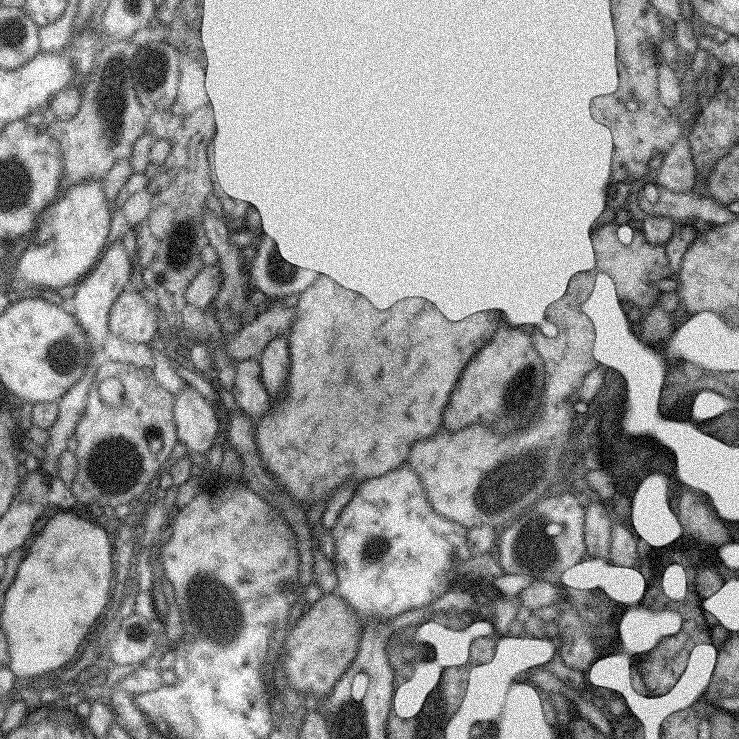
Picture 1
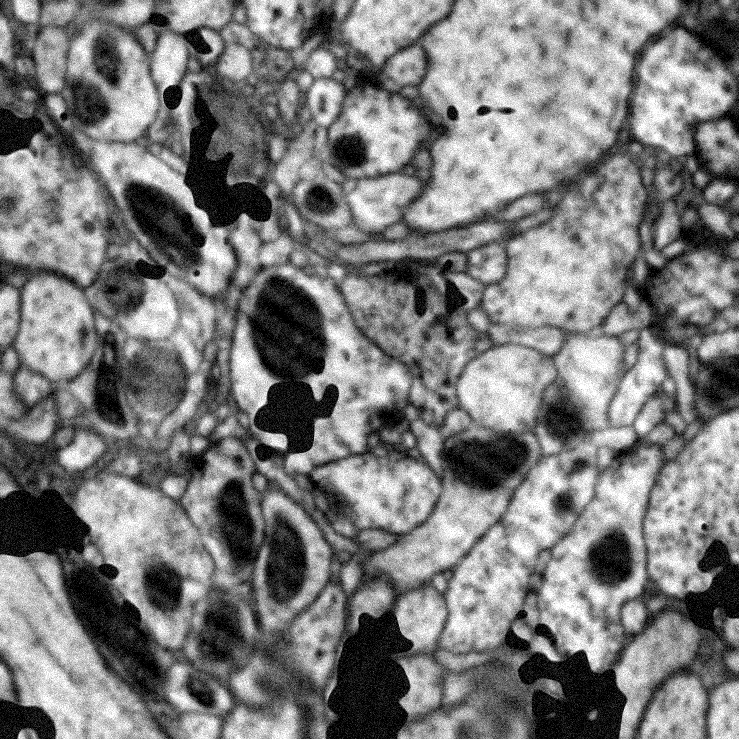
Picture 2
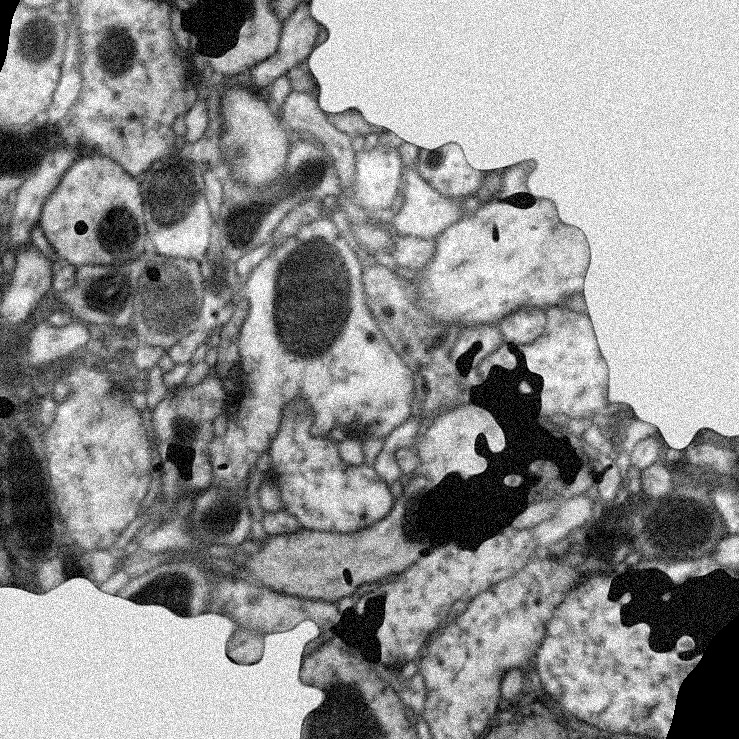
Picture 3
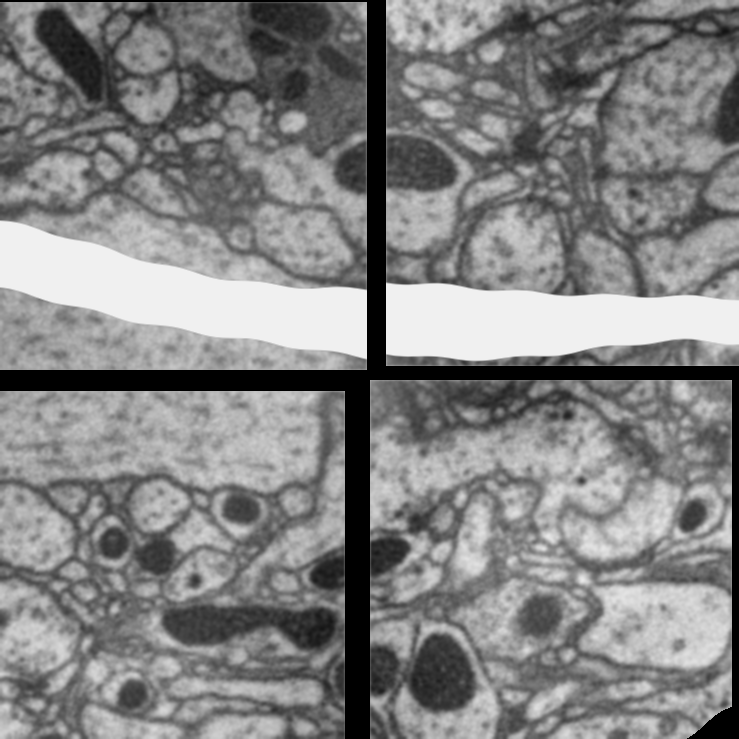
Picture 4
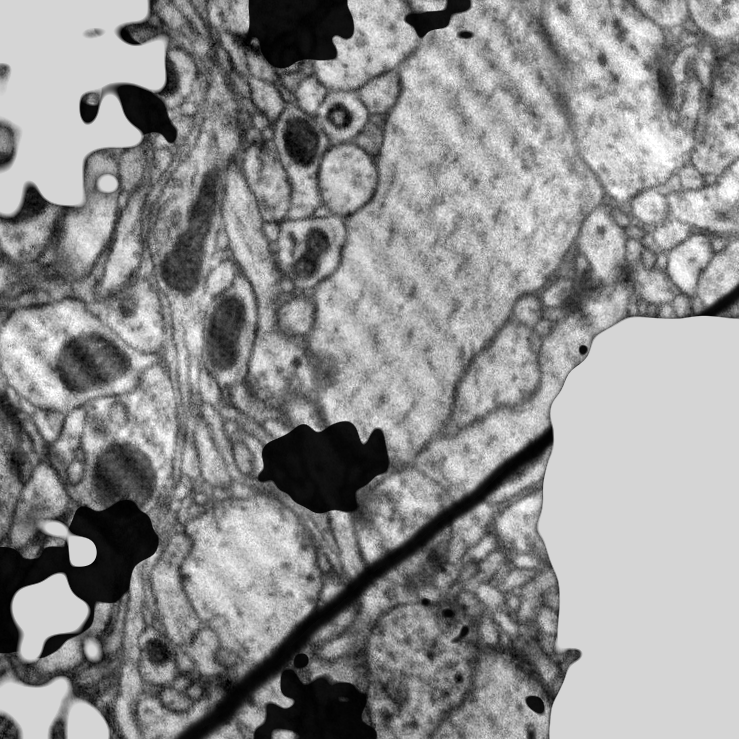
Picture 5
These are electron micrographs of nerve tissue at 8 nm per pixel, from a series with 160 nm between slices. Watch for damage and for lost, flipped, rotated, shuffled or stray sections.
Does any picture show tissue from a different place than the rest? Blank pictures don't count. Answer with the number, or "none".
none

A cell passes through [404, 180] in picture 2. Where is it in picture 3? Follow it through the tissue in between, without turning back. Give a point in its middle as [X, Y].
[422, 213]

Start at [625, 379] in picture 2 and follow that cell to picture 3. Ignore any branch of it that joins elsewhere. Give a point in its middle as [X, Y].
[573, 514]

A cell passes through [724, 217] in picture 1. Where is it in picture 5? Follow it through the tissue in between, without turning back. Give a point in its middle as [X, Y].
[650, 207]

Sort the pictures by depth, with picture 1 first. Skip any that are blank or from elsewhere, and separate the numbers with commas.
1, 5, 4, 3, 2

